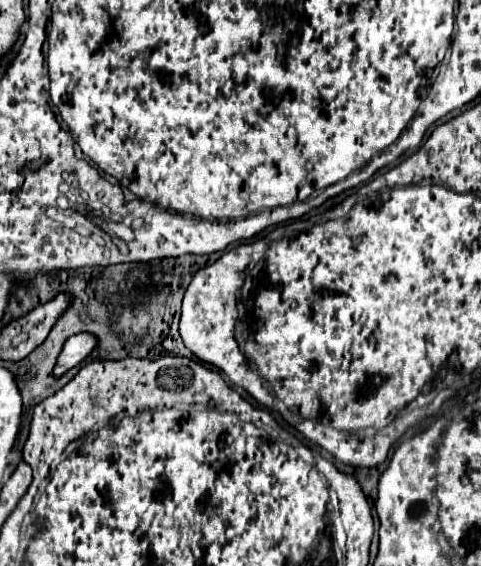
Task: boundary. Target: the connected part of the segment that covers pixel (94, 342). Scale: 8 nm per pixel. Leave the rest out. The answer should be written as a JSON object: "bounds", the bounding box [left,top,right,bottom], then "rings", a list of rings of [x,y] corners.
{"bounds":[54,332,98,376],"rings":[[[78,332],[70,336],[64,344],[64,350],[58,356],[58,362],[54,366],[54,376],[62,376],[70,368],[78,366],[82,360],[86,360],[92,350],[98,346],[98,338],[90,332]]]}

